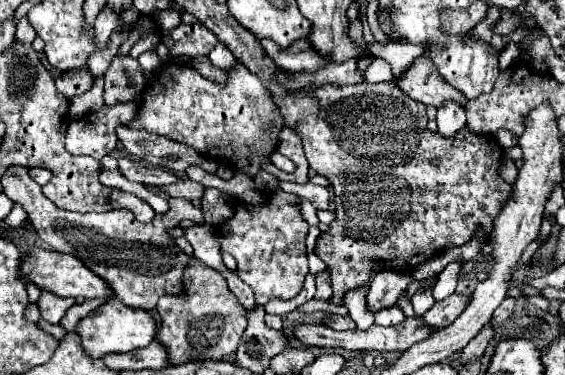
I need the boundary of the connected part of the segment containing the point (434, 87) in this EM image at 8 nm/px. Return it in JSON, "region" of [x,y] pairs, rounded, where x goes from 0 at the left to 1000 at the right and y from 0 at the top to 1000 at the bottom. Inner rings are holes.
{"region":[[[740,149],[733,165],[715,187],[708,203],[697,203],[701,229],[722,251],[729,267],[747,272],[754,283],[779,283],[782,272],[804,261],[811,277],[825,277],[818,245],[800,235],[786,208],[775,197],[765,155]]]}

